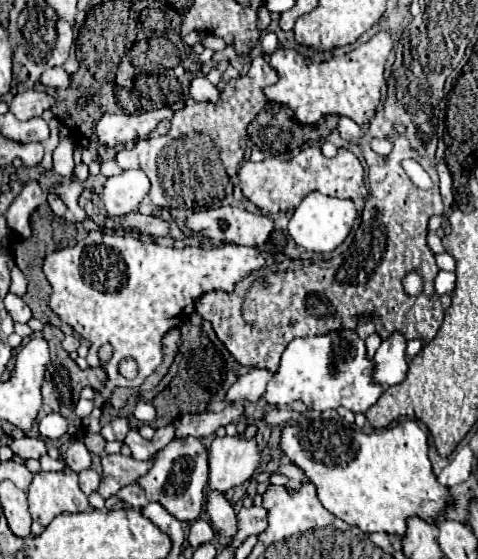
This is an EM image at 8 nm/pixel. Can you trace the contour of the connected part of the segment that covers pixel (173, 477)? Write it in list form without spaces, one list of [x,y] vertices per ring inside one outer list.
[[[194,436],[174,438],[168,446],[158,450],[152,460],[154,462],[148,474],[138,478],[138,484],[144,488],[146,498],[150,502],[160,502],[180,522],[198,520],[202,514],[204,488],[208,484],[208,452],[202,442]]]

